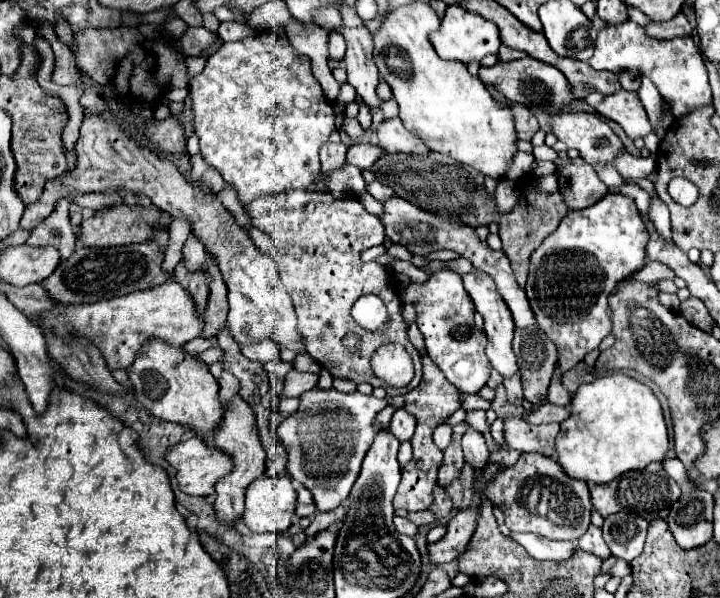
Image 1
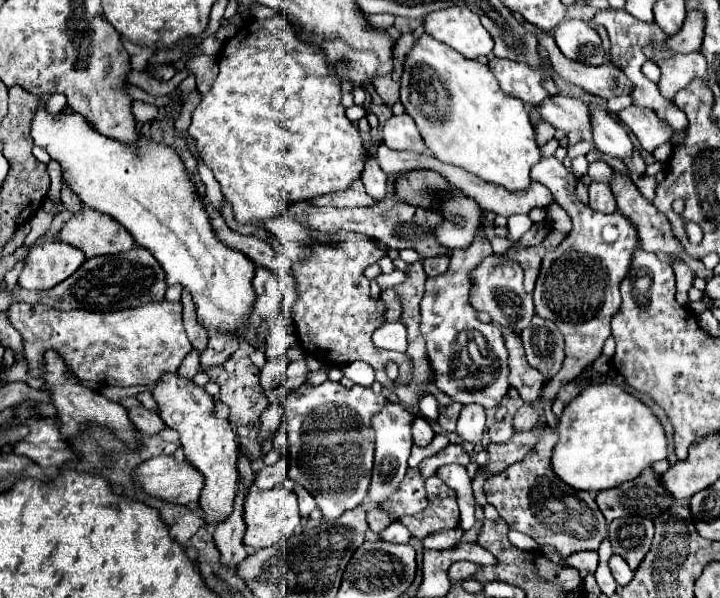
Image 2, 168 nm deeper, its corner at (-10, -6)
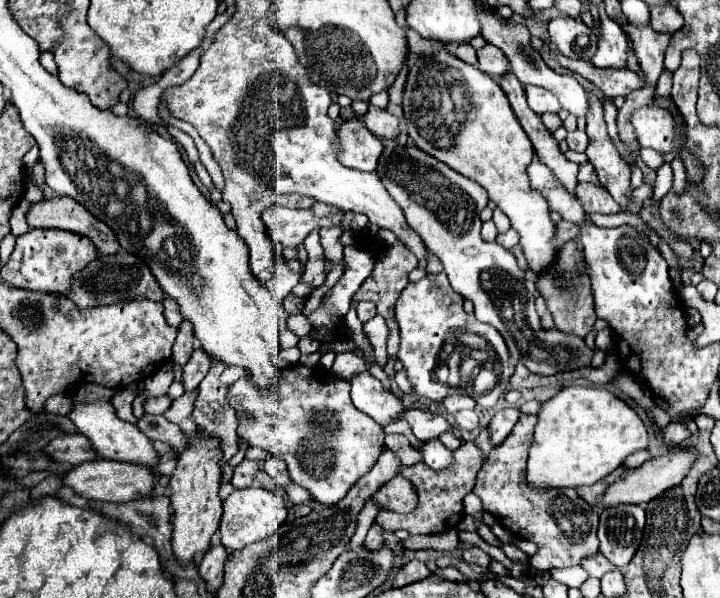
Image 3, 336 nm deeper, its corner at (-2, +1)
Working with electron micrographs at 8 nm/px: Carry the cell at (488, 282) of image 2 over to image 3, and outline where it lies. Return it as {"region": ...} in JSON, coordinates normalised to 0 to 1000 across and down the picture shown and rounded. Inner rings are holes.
{"region":[[[532,234],[532,244],[521,288],[535,318],[560,348],[568,378],[588,398],[593,418],[613,435],[626,482],[654,502],[660,508],[660,528],[690,548],[701,565],[710,602],[726,605],[749,629],[821,612],[826,585],[815,582],[810,565],[774,548],[751,548],[751,535],[743,522],[743,472],[718,445],[713,421],[690,405],[668,401],[665,355],[679,338],[676,318],[629,288],[621,274],[604,268],[576,241]]]}

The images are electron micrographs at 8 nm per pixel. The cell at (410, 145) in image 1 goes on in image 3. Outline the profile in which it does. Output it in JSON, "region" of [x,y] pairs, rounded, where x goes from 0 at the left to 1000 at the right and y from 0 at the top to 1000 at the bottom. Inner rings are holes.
{"region":[[[515,174],[504,194],[504,207],[526,231],[551,231],[557,221],[554,201],[546,191],[540,191],[538,184],[526,184]]]}

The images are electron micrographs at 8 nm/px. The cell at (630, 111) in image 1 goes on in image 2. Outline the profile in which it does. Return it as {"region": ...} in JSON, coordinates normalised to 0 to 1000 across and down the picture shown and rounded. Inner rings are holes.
{"region":[[[876,176],[871,182],[863,182],[857,196],[882,222],[890,246],[901,256],[932,232],[932,216],[910,192],[907,182]]]}

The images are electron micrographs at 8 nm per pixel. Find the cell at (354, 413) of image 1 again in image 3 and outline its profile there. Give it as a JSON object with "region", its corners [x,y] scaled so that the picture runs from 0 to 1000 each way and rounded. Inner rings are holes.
{"region":[[[410,609],[410,612],[388,619],[382,659],[365,662],[365,656],[360,656],[360,649],[354,649],[351,642],[343,642],[340,632],[332,632],[318,645],[313,669],[315,669],[315,676],[321,676],[329,686],[329,702],[332,702],[329,729],[335,736],[340,736],[346,746],[368,749],[379,763],[382,759],[390,763],[399,773],[404,803],[410,809],[421,813],[438,839],[468,843],[482,826],[482,816],[488,816],[488,809],[493,809],[493,799],[499,799],[499,796],[504,796],[504,789],[515,786],[515,779],[521,776],[521,769],[526,766],[526,759],[532,756],[532,746],[535,746],[532,719],[526,716],[526,709],[521,709],[521,702],[515,702],[510,692],[499,689],[490,679],[485,656],[488,656],[488,642],[482,642],[482,635],[465,632],[454,619],[443,619],[443,612],[429,615],[421,609]],[[415,692],[438,692],[438,699],[435,699],[438,722],[426,732],[415,732]]]}

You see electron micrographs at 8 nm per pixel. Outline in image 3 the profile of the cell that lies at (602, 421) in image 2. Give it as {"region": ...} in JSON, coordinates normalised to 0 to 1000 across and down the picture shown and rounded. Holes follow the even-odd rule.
{"region":[[[790,645],[776,652],[768,666],[751,676],[746,689],[743,729],[735,749],[732,769],[732,806],[743,823],[763,816],[804,816],[826,809],[851,789],[874,759],[899,749],[899,719],[879,682],[840,649],[826,645]]]}

